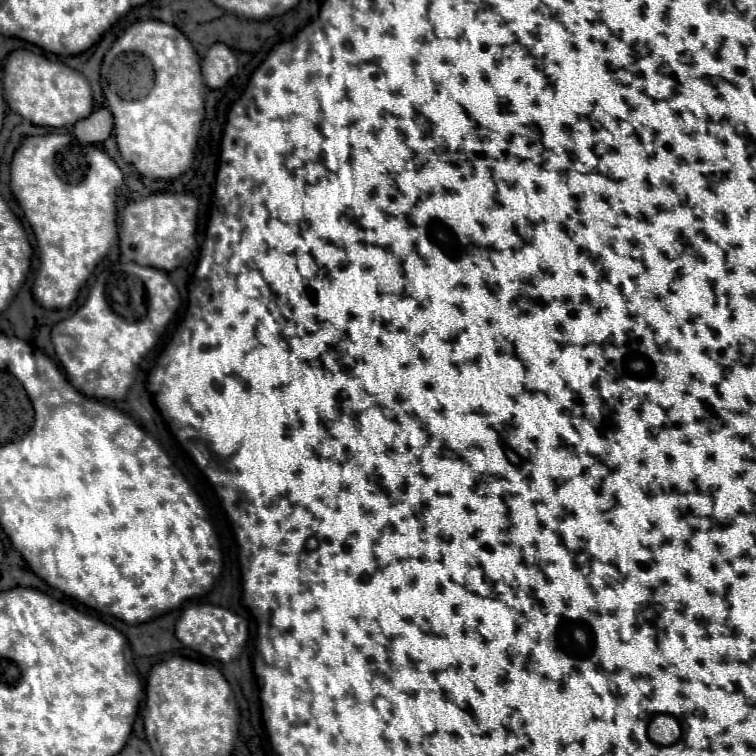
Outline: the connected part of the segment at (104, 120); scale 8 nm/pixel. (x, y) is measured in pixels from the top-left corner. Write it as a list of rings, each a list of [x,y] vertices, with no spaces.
[[[106,108],[94,110],[88,118],[74,126],[74,136],[80,144],[102,144],[112,134],[112,114]]]

